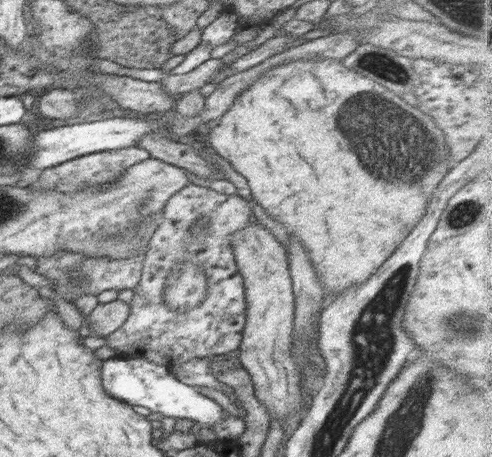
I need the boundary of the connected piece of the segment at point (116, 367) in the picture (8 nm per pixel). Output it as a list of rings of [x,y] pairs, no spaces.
[[[146,357],[103,360],[99,376],[108,396],[126,404],[144,406],[151,412],[158,412],[164,417],[188,419],[211,428],[228,415],[228,412],[216,401],[196,391],[193,386],[180,382],[174,375],[172,366],[150,362]]]

